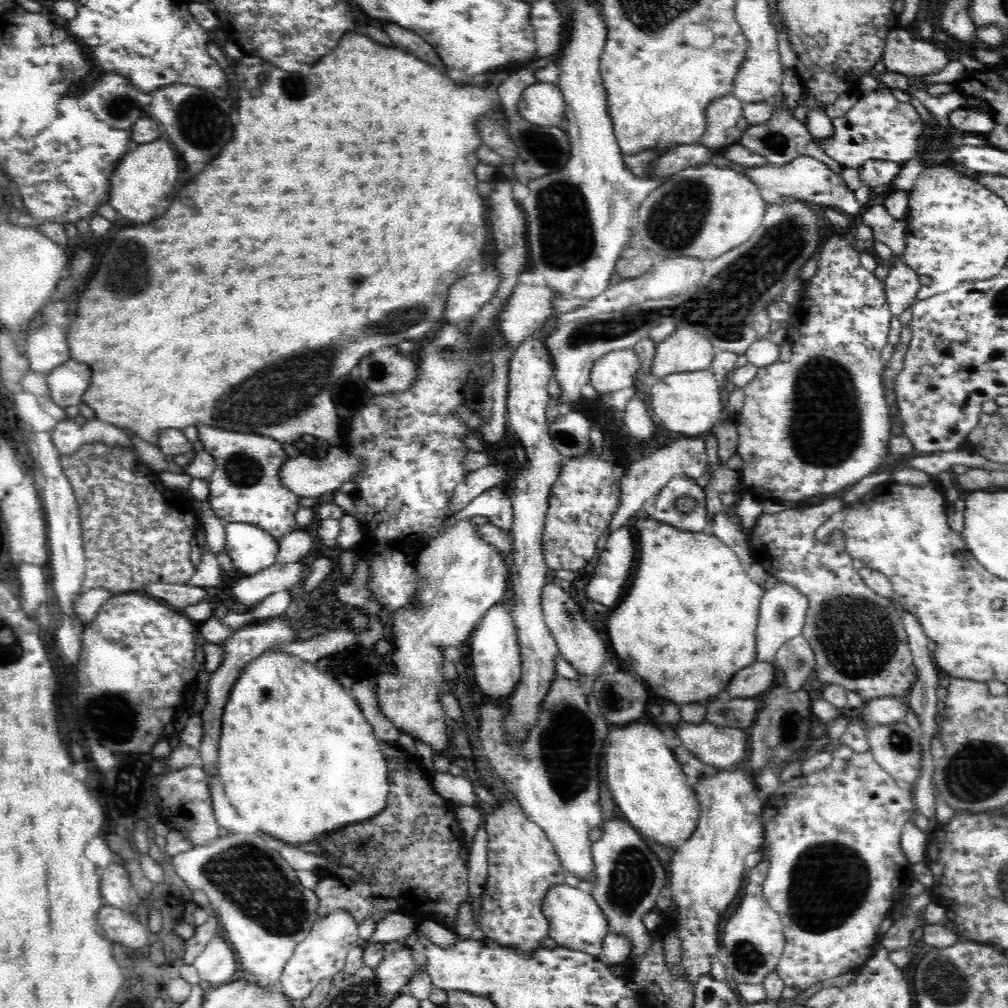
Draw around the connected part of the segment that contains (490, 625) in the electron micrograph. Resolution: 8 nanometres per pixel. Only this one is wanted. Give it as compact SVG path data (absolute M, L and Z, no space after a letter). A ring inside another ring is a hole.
M508 593L492 605L478 622L478 627L470 636L470 652L476 684L482 696L502 702L508 700L520 682L520 653L516 630L511 622L511 606Z

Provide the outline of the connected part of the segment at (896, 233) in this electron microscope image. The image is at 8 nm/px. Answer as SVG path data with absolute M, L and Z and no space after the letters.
M882 201L867 205L860 222L870 226L874 239L889 246L893 256L903 256L905 249L904 221L892 218Z

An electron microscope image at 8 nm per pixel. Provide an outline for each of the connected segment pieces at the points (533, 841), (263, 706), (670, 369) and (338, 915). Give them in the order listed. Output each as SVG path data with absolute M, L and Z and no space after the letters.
M508 788L504 790L504 800L498 804L498 810L486 816L485 829L487 839L490 840L487 845L488 880L481 894L482 907L477 917L479 930L488 940L498 942L504 947L522 949L522 951L541 949L541 941L549 938L548 921L541 907L543 898L552 886L565 884L565 870L557 857L554 845L548 840L544 829L526 817L522 807L518 806L515 794L508 792Z
M270 647L262 652L260 656L250 660L250 664L246 664L244 670L240 672L238 680L234 682L234 688L230 692L228 704L224 708L222 722L224 722L224 734L220 736L218 746L218 750L220 750L220 770L218 770L218 774L220 774L220 780L224 784L225 796L230 798L230 802L240 802L240 804L232 804L232 806L244 820L248 820L258 830L274 834L274 838L284 840L286 846L298 848L302 844L318 844L316 840L324 838L326 834L330 834L334 830L340 830L340 828L346 828L346 826L356 824L356 822L370 820L372 816L380 814L386 808L389 796L388 769L378 739L370 724L362 715L362 711L356 699L351 695L350 689L341 679L336 678L333 673L329 673L327 669L322 671L319 662L308 662L290 656L283 650Z
M675 327L672 334L657 343L649 372L658 379L670 374L709 370L715 351L701 334Z
M337 909L328 916L320 918L306 940L295 948L280 976L280 986L284 987L284 993L299 1003L306 1000L321 980L333 977L345 968L348 953L360 942L358 923L347 909Z

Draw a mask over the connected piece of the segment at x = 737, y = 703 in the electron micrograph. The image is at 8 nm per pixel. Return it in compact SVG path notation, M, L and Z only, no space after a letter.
M736 698L728 702L714 700L706 706L708 710L706 720L716 726L726 728L748 728L756 720L758 708L757 698Z

